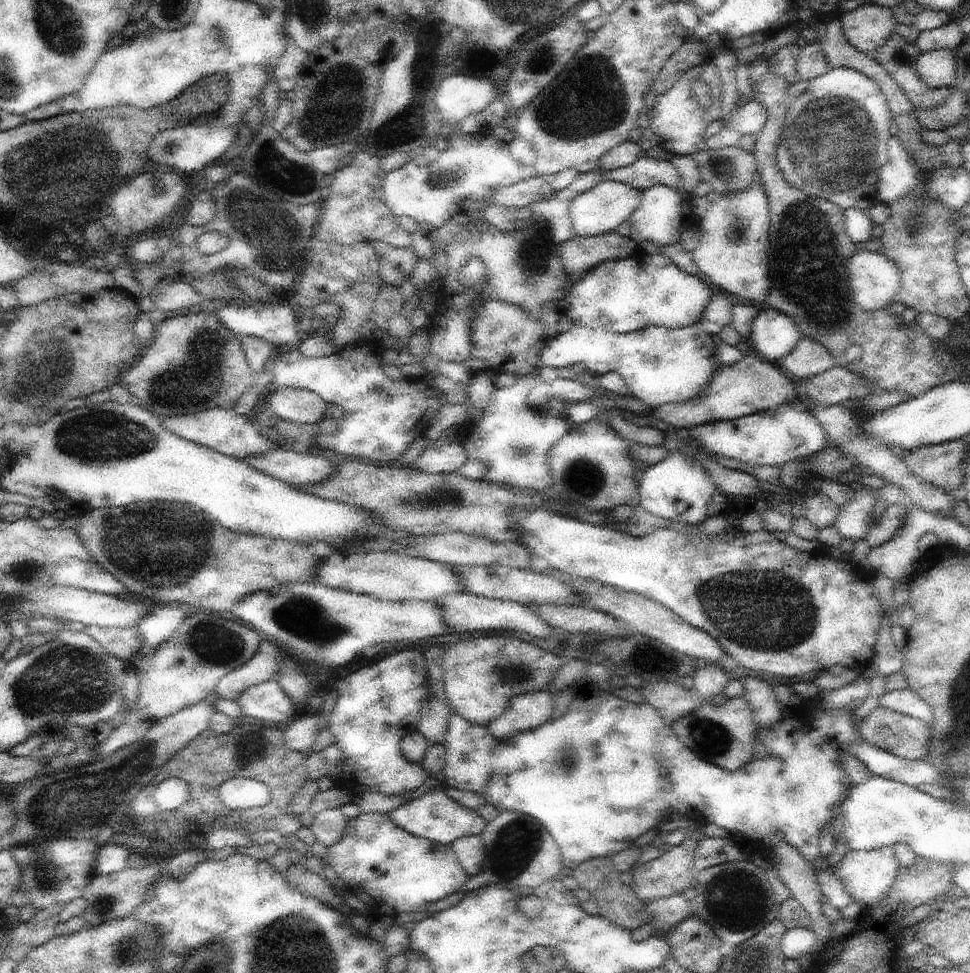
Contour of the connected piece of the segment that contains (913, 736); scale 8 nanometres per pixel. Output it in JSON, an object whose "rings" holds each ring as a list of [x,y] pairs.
{"rings":[[[878,705],[859,727],[868,742],[897,757],[920,760],[927,755],[931,732],[919,718]]]}

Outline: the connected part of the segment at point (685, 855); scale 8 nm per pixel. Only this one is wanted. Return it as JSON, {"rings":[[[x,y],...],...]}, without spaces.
{"rings":[[[686,837],[680,844],[678,844],[678,846],[666,848],[665,854],[661,857],[648,861],[632,870],[633,879],[630,886],[638,897],[638,900],[641,900],[643,903],[648,903],[649,901],[665,899],[672,895],[684,895],[686,890],[693,886],[698,872],[698,869],[694,864],[696,861],[696,848],[698,848],[698,841],[694,840],[694,838]]]}

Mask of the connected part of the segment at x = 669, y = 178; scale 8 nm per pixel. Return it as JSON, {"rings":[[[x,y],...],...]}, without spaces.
{"rings":[[[645,154],[630,166],[611,171],[602,170],[601,180],[620,181],[641,191],[656,185],[682,188],[682,177],[669,160],[649,158]]]}

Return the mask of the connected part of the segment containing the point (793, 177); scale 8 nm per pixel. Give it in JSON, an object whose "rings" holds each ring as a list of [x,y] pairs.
{"rings":[[[831,69],[808,83],[808,88],[789,105],[775,156],[782,176],[798,190],[837,204],[844,212],[850,207],[868,214],[878,200],[876,189],[881,168],[887,161],[888,129],[893,116],[880,87],[869,76],[854,69]]]}

